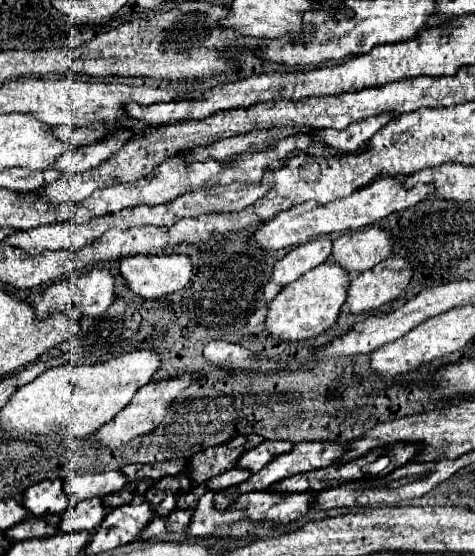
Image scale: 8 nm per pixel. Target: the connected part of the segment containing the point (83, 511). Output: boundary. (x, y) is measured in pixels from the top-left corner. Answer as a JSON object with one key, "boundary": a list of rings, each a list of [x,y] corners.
{"boundary":[[[92,497],[86,501],[78,501],[70,511],[64,513],[60,529],[66,533],[76,531],[96,531],[102,523],[102,517],[106,517],[108,507],[102,503],[100,497]]]}

